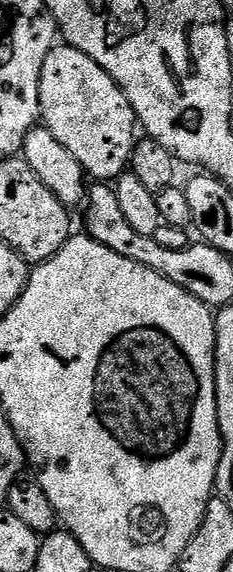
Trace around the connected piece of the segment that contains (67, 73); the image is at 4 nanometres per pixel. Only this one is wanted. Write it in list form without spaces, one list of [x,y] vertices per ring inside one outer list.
[[[55,46],[40,74],[41,123],[80,162],[87,177],[114,182],[127,171],[136,143],[136,117],[122,88],[97,62],[80,50]]]

